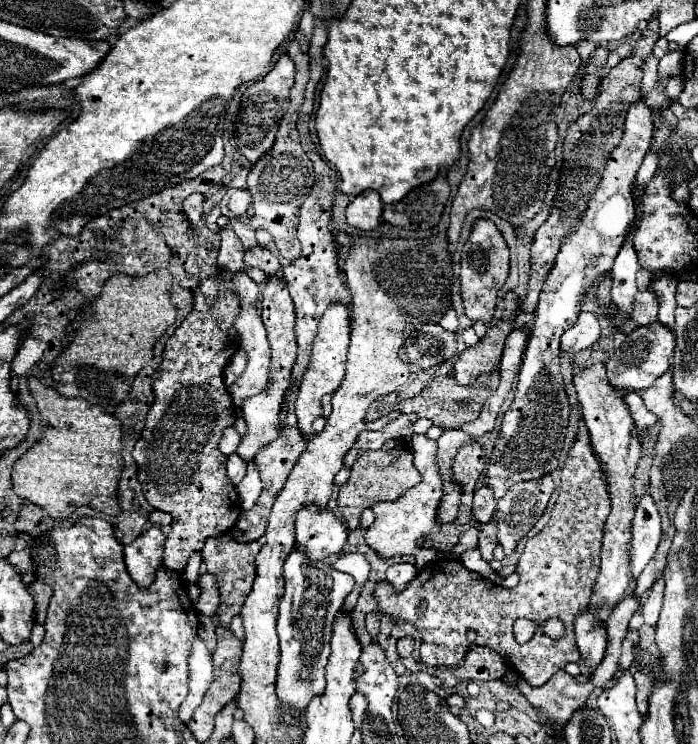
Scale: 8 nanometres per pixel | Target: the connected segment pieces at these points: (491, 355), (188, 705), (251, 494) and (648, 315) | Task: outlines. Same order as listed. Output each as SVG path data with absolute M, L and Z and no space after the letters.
M507 293L503 301L505 301L503 317L487 329L485 337L479 341L477 347L469 347L469 349L465 349L465 353L461 353L457 357L451 377L459 385L471 385L477 381L479 375L499 369L505 339L507 339L509 331L515 329L515 319L519 317L517 309L521 307L519 299L515 299L513 293Z
M195 637L191 655L187 661L189 661L189 695L185 697L179 709L179 719L183 723L191 719L193 711L203 701L203 695L209 689L211 679L213 679L213 659L201 637Z
M247 463L247 475L243 477L243 481L237 485L239 491L239 499L241 499L241 507L245 511L249 511L249 507L255 503L255 499L261 493L261 479L259 479L259 471L255 467L255 463Z
M643 291L643 293L637 293L635 295L635 307L631 311L631 321L637 325L637 327L643 327L643 325L651 325L657 321L657 303L655 303L655 295L649 293L649 291Z

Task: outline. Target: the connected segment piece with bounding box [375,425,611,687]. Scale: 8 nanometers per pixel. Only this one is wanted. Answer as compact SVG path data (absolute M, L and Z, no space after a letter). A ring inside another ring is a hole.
M581 425L581 439L575 441L559 479L559 495L549 523L541 533L527 541L527 549L519 557L517 573L521 575L523 585L503 589L489 579L483 579L479 573L465 569L461 563L449 563L449 559L435 559L431 569L419 571L419 575L405 587L405 591L395 591L387 581L377 585L375 599L379 609L393 619L405 619L423 631L423 645L419 653L427 667L459 665L471 647L467 639L469 631L477 633L475 645L497 651L513 671L537 687L545 685L551 675L564 669L567 663L579 663L581 655L575 645L573 621L579 611L583 613L589 605L591 587L599 569L595 555L600 554L603 523L611 509L605 477L601 475L601 467L591 453L585 425ZM421 599L427 601L423 615L417 609ZM519 617L531 617L531 621L537 625L557 617L565 625L565 637L551 639L543 631L535 631L529 643L519 645L511 631L515 619Z

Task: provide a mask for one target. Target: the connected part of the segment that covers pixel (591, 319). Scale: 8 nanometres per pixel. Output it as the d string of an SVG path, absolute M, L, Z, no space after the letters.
M579 313L579 319L573 327L569 327L561 337L561 349L575 357L577 351L591 347L599 339L599 321L593 313Z

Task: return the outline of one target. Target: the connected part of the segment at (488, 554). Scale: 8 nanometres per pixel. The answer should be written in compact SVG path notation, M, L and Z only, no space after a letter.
M481 523L479 535L479 549L485 561L493 559L493 547L497 545L497 523Z

